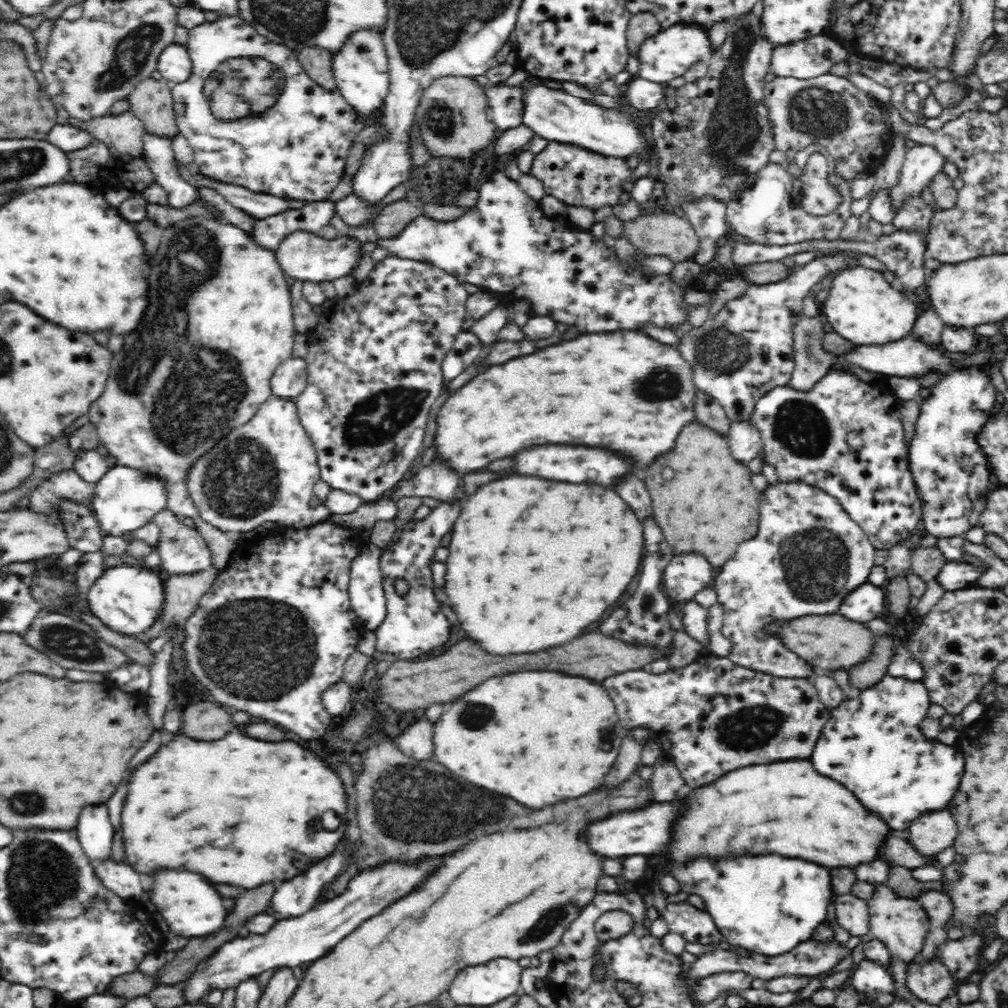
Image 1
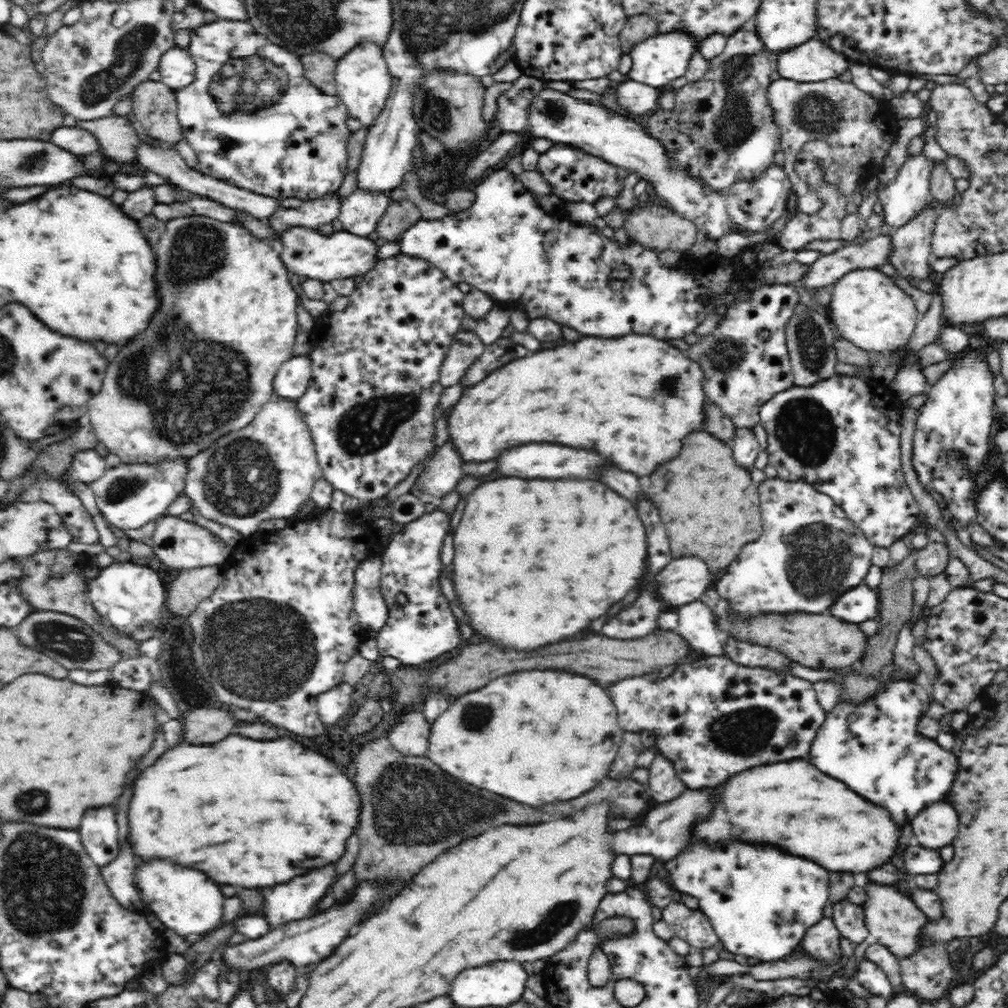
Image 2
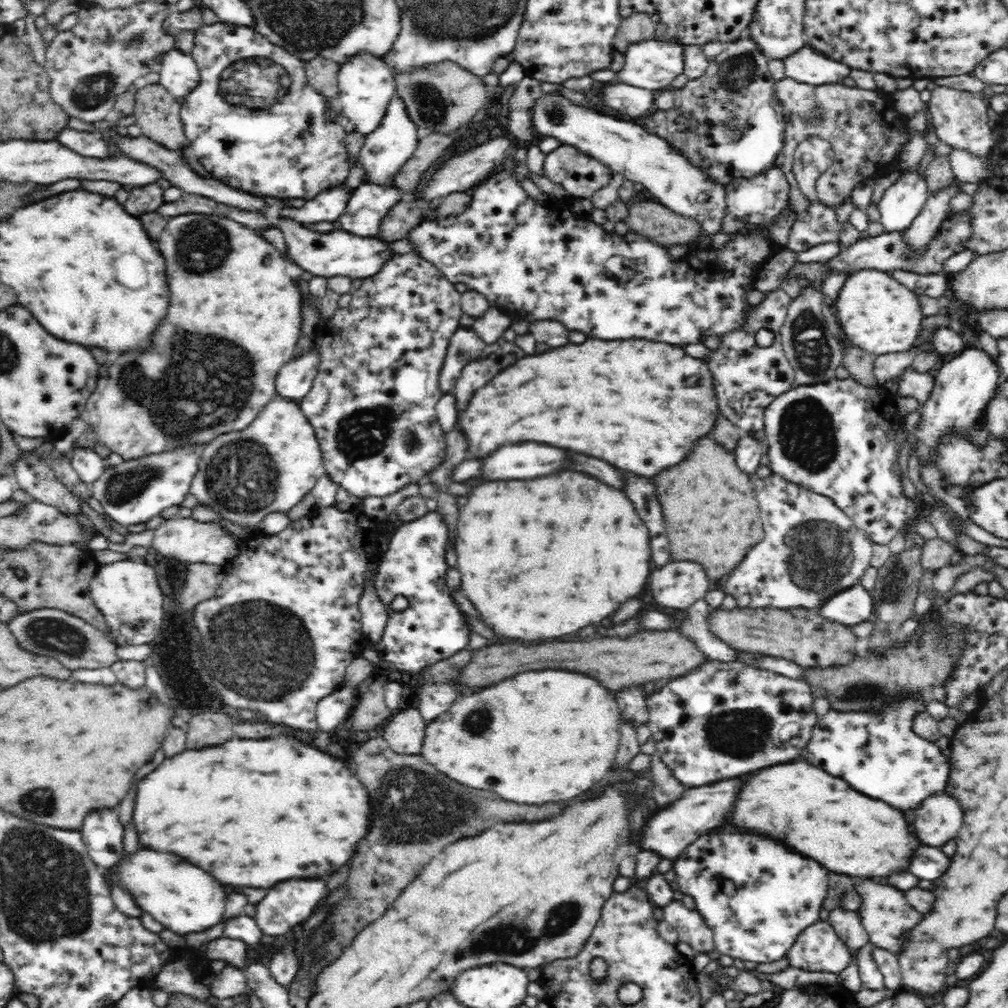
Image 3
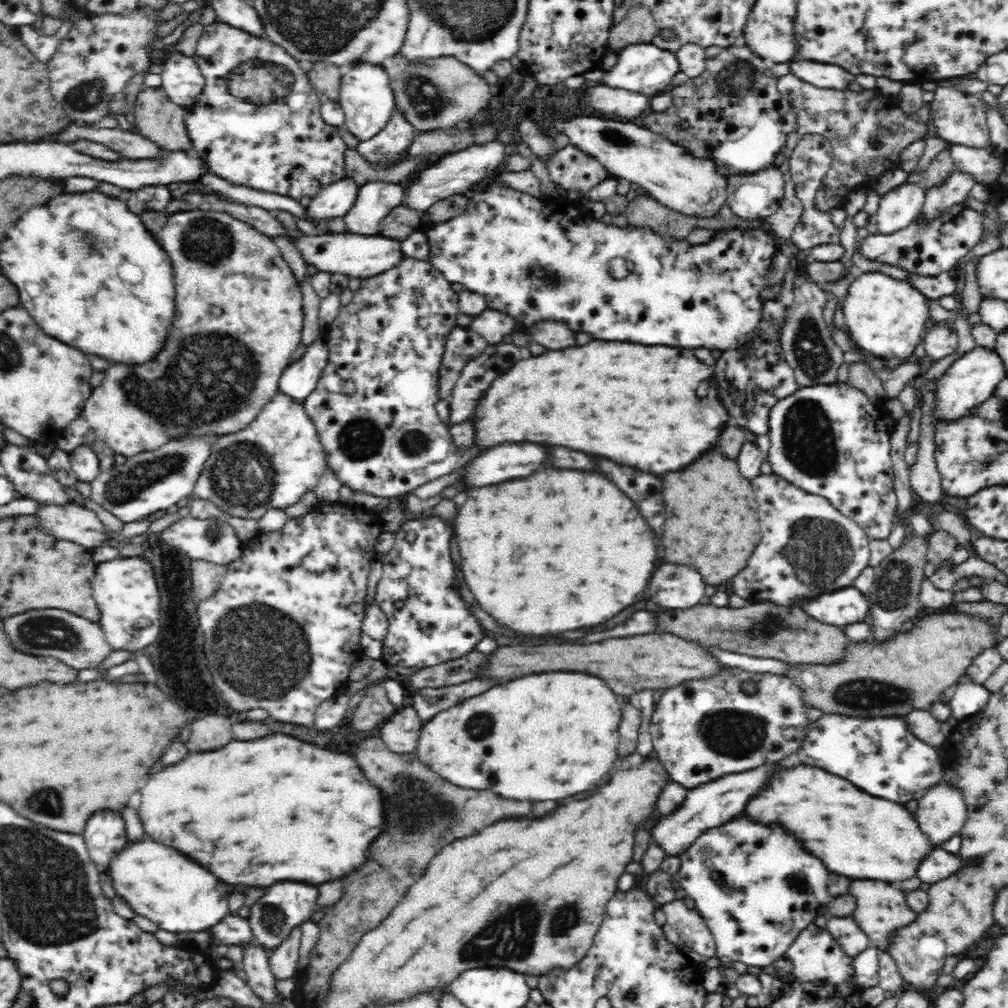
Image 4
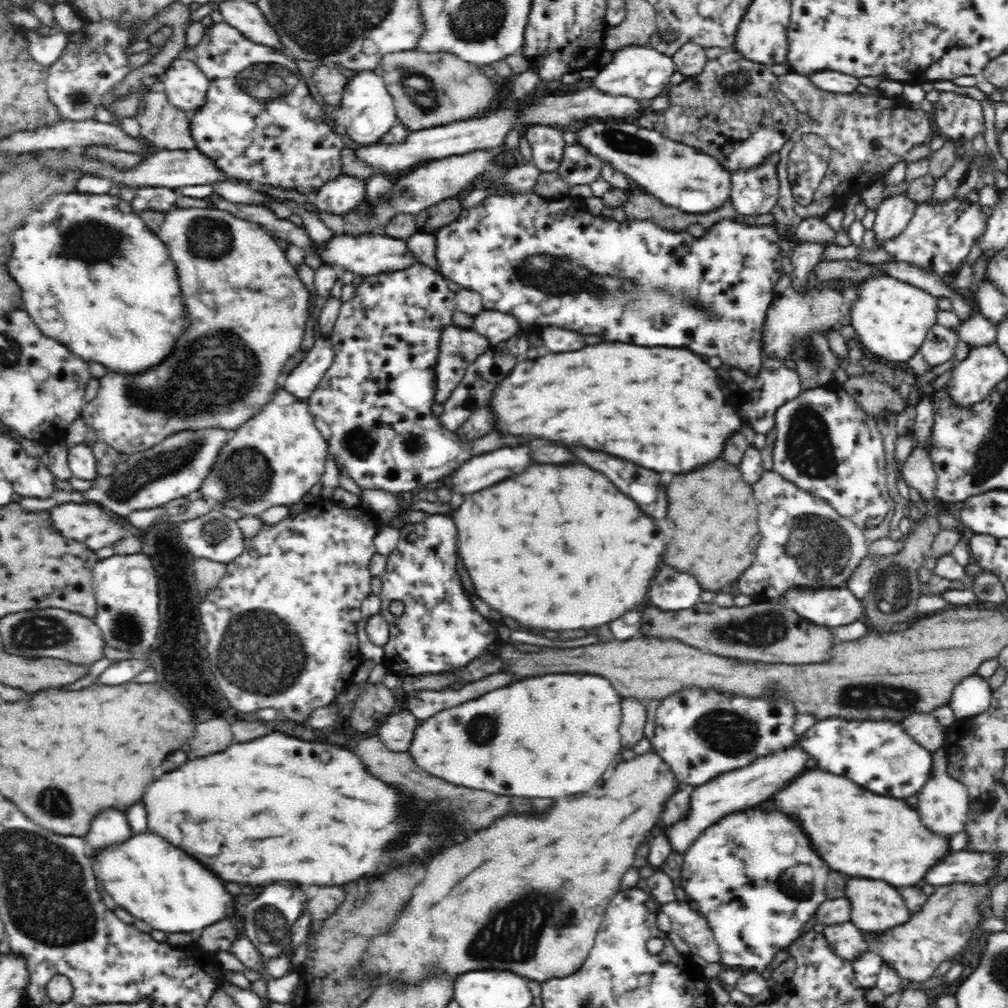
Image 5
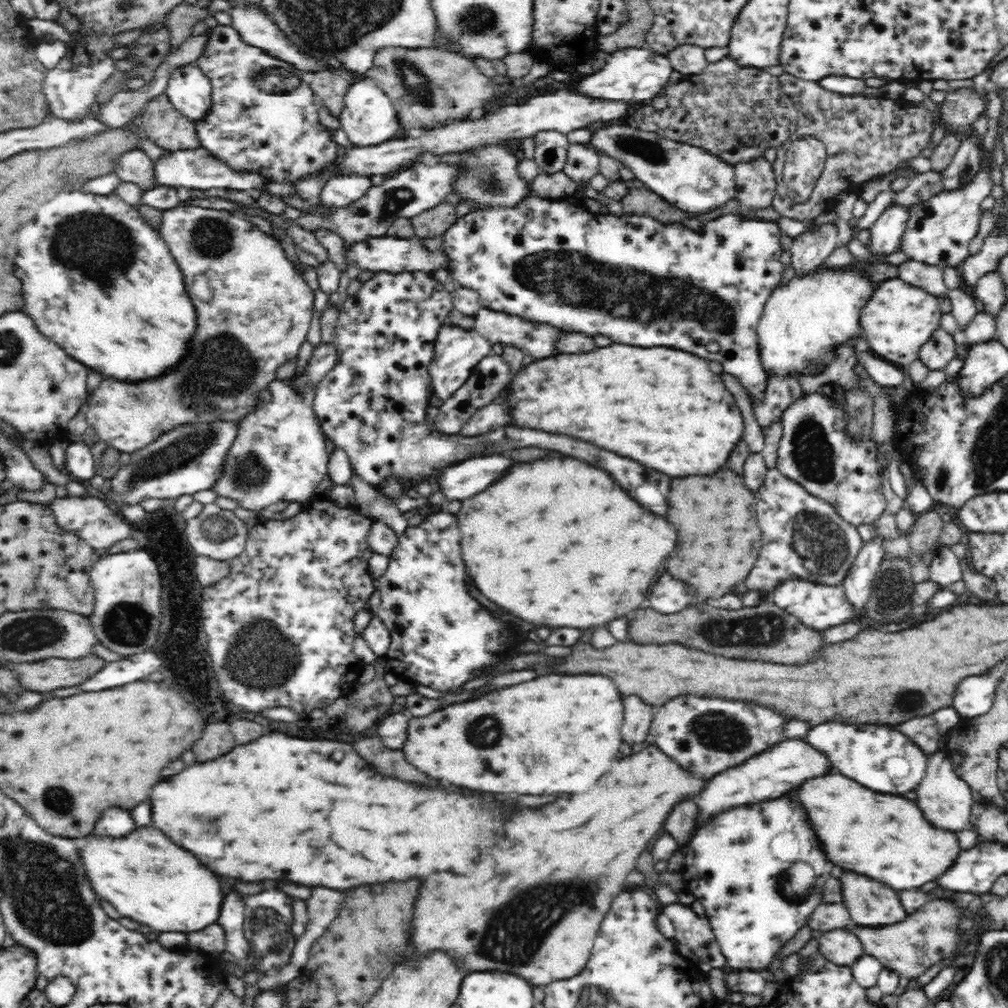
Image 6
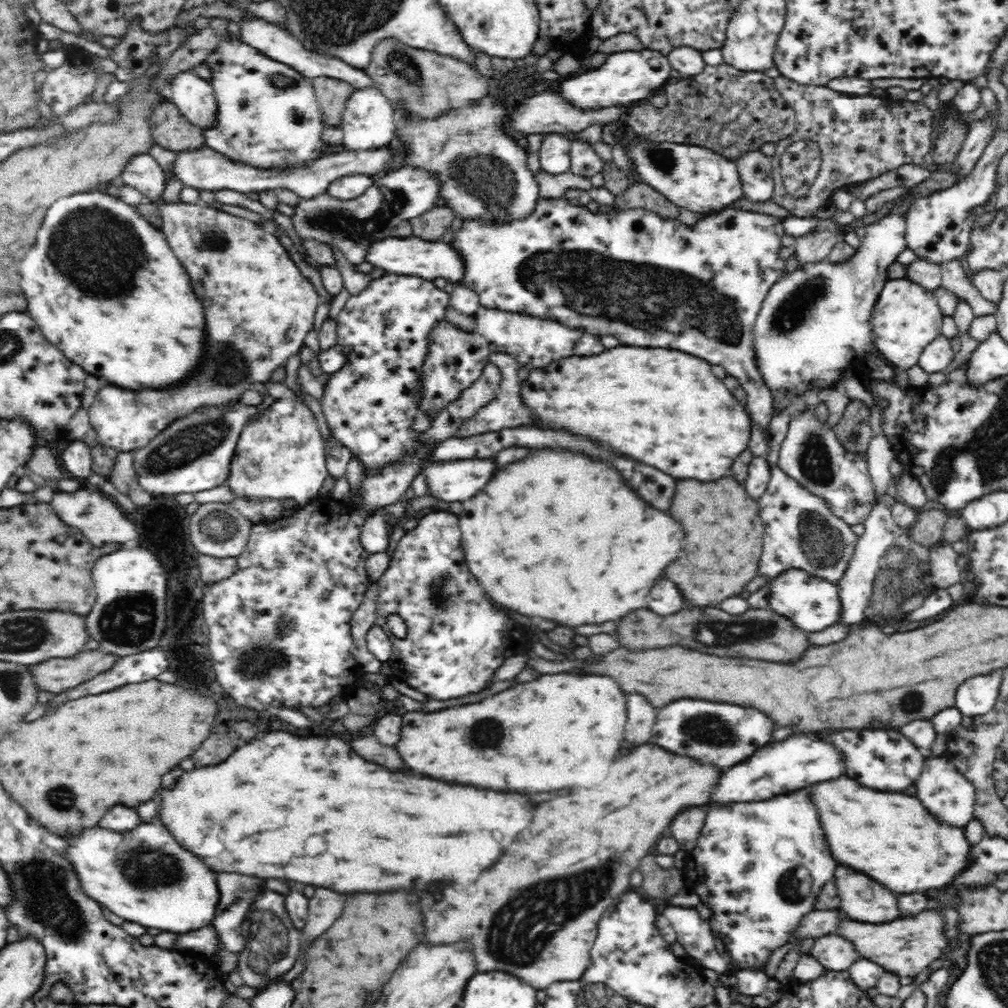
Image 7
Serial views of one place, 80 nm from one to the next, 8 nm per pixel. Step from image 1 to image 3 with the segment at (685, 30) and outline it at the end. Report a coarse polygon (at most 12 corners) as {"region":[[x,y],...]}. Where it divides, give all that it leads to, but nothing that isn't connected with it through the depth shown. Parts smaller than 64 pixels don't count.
{"region":[[680,39],[628,46],[616,82],[655,92],[684,72]]}

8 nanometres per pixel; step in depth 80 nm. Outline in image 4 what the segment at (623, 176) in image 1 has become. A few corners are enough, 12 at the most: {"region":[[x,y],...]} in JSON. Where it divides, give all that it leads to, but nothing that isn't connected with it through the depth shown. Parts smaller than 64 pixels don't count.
{"region":[[571,145],[545,166],[550,181],[588,194],[612,178],[597,158]]}

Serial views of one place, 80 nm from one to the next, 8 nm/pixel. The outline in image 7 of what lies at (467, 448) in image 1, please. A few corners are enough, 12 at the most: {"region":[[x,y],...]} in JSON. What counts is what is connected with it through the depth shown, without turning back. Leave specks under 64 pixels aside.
{"region":[[616,346],[532,367],[538,426],[720,478],[751,418],[706,360]]}

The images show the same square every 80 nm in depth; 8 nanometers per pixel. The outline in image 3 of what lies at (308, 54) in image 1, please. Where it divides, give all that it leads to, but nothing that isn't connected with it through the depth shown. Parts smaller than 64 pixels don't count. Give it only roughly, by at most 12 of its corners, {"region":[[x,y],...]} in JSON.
{"region":[[306,59],[305,75],[320,94],[335,98],[339,64]]}

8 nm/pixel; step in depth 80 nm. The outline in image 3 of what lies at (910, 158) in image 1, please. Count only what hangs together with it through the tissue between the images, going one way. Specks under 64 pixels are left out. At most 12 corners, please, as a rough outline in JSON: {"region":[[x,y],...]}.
{"region":[[920,168],[902,176],[878,205],[885,232],[903,231],[931,193]]}

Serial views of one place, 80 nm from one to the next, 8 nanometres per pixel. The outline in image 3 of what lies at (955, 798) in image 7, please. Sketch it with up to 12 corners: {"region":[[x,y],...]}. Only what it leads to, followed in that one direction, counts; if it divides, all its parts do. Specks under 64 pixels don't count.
{"region":[[948,796],[914,812],[922,844],[940,848],[958,836],[962,810]]}

